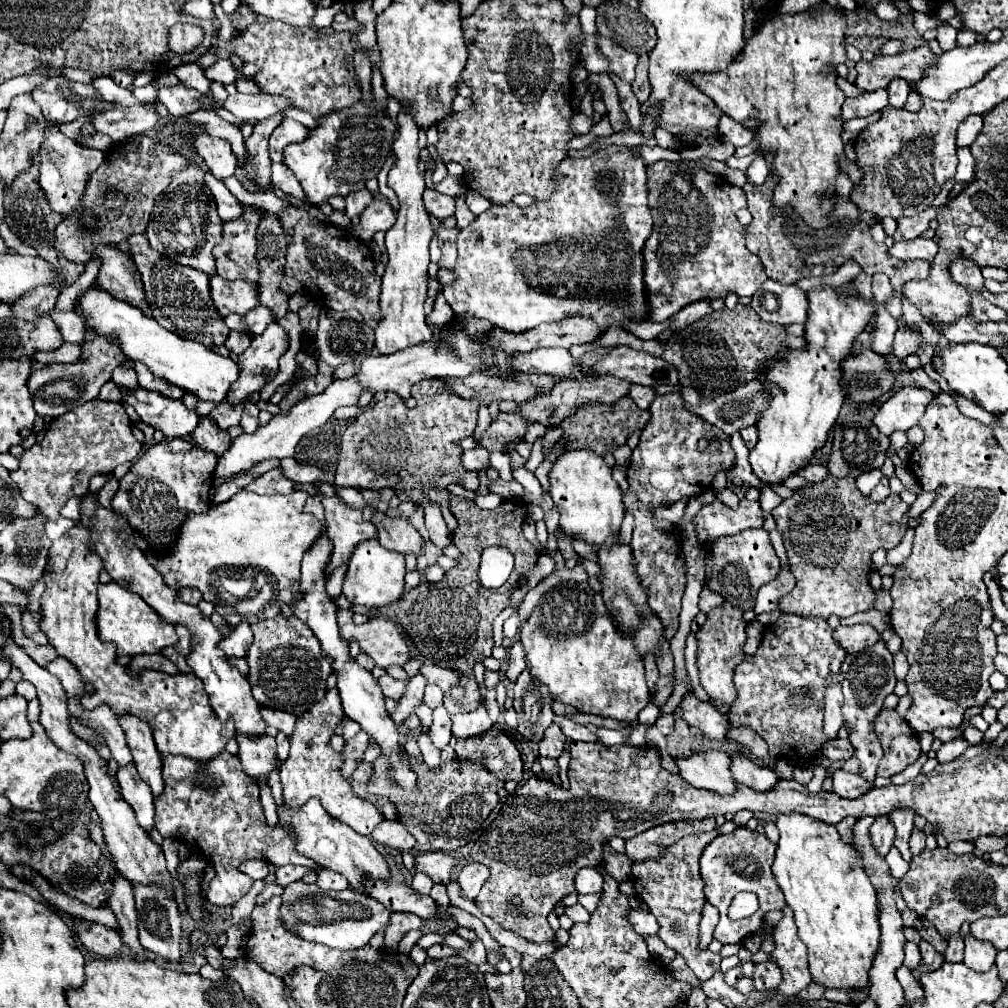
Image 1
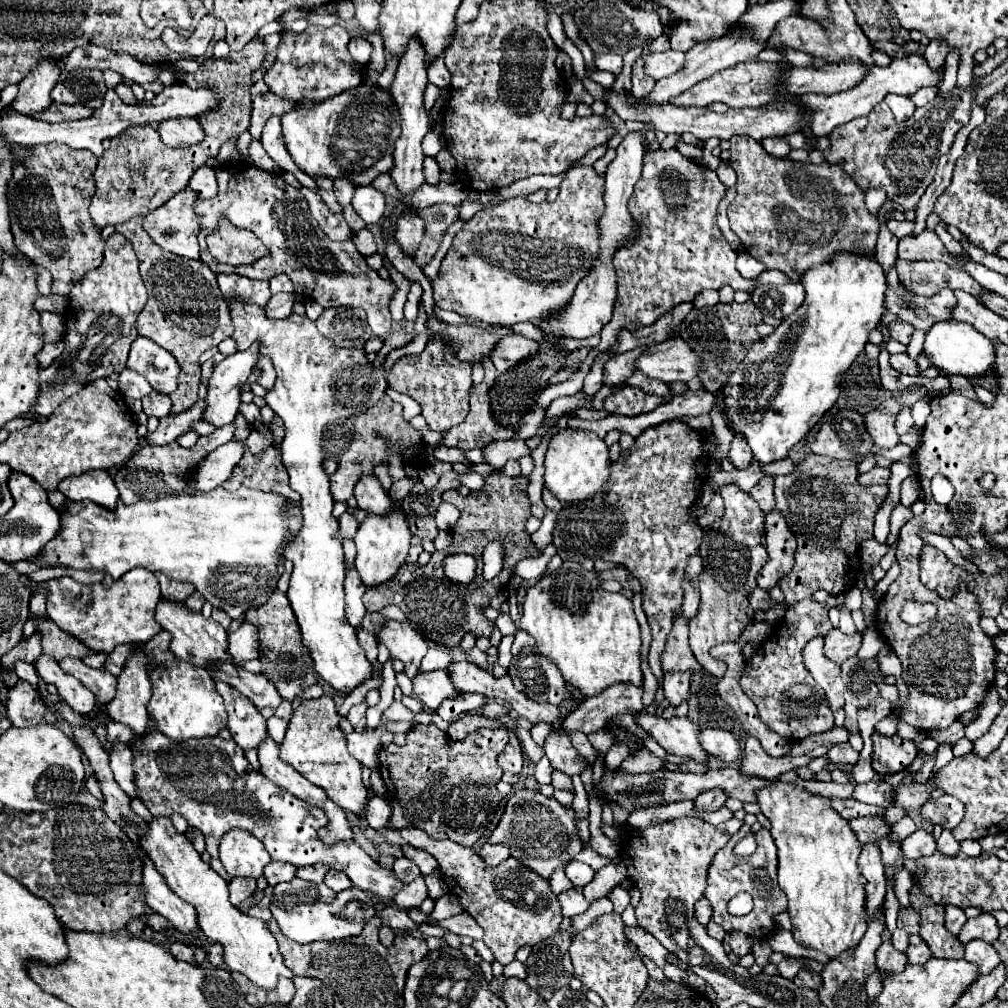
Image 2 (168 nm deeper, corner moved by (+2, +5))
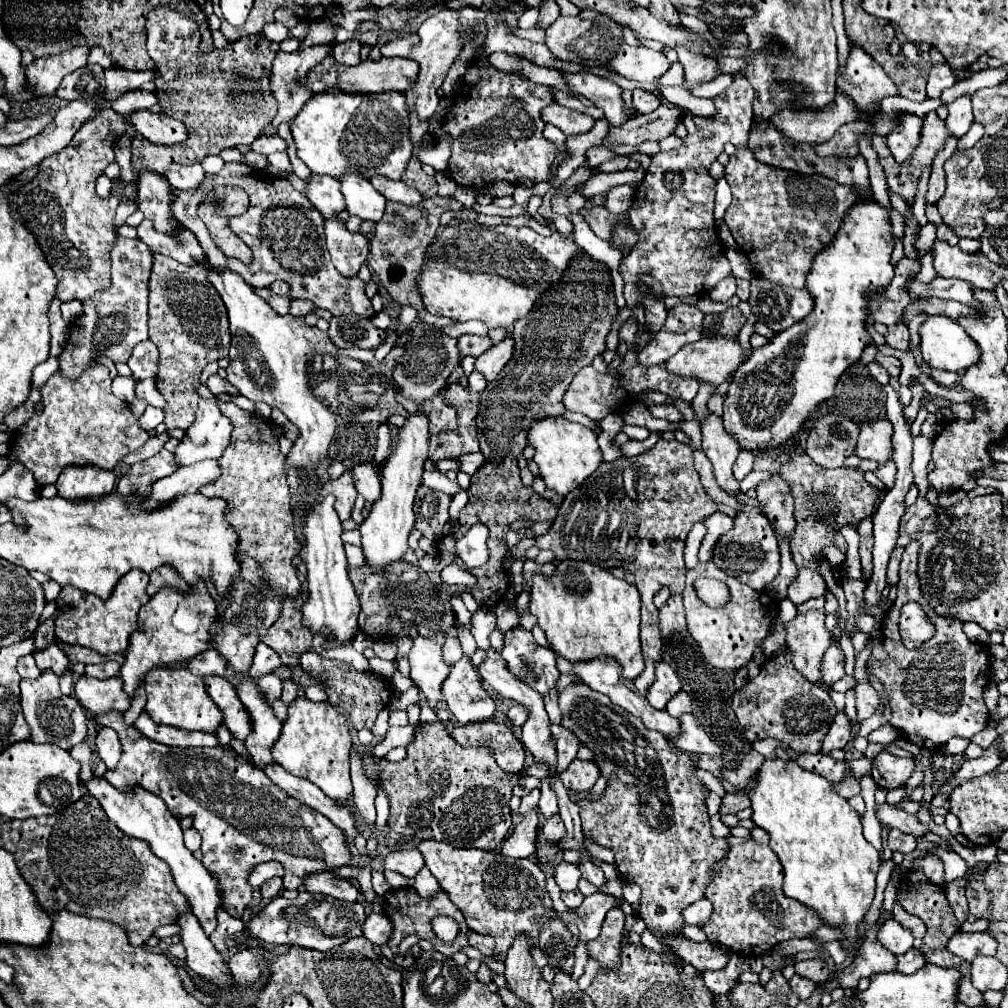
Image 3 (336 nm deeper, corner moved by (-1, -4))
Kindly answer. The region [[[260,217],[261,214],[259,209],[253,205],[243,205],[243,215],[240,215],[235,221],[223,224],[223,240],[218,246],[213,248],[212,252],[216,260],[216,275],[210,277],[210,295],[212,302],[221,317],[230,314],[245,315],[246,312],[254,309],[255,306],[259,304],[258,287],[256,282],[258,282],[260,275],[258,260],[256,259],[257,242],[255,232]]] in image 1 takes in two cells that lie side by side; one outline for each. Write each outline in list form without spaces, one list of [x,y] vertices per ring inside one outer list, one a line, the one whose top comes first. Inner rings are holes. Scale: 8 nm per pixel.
[[[243,205],[243,215],[223,224],[223,240],[212,251],[216,260],[216,275],[223,280],[258,282],[260,275],[255,232],[260,217],[259,209],[253,205]]]
[[[218,275],[210,277],[210,295],[221,317],[230,314],[245,315],[259,304],[256,283],[223,280]]]

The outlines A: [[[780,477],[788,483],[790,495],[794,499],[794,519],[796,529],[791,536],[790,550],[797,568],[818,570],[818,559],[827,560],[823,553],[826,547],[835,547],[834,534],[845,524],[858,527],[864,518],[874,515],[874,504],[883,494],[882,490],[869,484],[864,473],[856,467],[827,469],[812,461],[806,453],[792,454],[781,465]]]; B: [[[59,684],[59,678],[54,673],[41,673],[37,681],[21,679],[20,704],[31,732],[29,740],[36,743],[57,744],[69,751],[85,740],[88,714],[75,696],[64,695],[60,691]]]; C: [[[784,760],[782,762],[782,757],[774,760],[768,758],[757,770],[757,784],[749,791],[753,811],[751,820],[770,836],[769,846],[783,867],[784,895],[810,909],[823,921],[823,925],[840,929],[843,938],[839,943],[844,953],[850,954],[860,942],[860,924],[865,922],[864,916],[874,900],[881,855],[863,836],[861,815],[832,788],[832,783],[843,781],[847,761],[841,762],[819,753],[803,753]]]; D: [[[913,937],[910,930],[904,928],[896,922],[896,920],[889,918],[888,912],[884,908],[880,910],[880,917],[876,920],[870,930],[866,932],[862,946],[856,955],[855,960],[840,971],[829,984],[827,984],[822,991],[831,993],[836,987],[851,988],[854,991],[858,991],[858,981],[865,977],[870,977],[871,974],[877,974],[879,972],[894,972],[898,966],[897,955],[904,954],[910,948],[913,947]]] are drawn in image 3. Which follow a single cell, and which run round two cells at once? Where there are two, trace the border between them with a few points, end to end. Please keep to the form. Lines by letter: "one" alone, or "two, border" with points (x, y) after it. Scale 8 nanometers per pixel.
A: one
B: one
C: two, border (786, 759), (793, 761), (807, 771), (822, 775), (831, 783)
D: two, border (889, 919), (879, 928), (878, 939), (897, 954)

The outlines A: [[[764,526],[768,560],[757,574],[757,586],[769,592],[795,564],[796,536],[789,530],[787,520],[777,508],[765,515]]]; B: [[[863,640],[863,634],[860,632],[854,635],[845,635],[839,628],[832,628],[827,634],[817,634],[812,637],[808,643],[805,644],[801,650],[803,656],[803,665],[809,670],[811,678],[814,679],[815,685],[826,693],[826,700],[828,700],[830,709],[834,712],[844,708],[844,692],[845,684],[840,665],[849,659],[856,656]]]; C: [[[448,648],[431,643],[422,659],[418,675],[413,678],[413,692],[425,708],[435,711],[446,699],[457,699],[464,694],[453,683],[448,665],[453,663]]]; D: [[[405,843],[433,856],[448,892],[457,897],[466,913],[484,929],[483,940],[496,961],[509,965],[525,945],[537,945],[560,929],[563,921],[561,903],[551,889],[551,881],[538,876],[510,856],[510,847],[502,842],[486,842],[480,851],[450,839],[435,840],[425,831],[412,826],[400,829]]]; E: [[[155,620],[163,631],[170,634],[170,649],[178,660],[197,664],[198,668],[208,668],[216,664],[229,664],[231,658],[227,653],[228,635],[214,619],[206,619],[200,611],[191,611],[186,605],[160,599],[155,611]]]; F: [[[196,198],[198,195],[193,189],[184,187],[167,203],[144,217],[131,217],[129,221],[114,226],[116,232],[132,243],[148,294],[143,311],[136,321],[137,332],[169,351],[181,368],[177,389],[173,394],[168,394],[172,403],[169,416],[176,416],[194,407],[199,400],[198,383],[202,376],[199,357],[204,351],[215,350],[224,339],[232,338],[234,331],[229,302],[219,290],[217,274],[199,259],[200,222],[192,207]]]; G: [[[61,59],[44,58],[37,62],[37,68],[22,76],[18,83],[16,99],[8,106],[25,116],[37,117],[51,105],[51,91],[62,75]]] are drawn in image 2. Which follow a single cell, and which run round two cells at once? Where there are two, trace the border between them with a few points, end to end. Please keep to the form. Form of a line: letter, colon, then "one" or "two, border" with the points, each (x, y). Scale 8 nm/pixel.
A: one
B: two, border (824, 634), (823, 651), (839, 666)
C: two, border (447, 668), (433, 669), (420, 670)
D: two, border (478, 851), (478, 855), (490, 867), (498, 864), (509, 855)
E: one
F: two, border (143, 217), (142, 228), (162, 249), (173, 252), (181, 257), (198, 259)
G: one

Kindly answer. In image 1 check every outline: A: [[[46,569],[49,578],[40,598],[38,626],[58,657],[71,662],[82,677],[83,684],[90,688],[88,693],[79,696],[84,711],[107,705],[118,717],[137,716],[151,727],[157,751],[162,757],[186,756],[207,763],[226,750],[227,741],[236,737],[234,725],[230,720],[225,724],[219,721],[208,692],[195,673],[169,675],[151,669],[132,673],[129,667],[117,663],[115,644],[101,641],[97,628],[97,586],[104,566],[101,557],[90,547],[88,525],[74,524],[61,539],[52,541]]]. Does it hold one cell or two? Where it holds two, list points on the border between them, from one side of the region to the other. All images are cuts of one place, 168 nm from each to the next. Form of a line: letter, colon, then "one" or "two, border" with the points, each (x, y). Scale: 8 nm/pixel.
A: one

